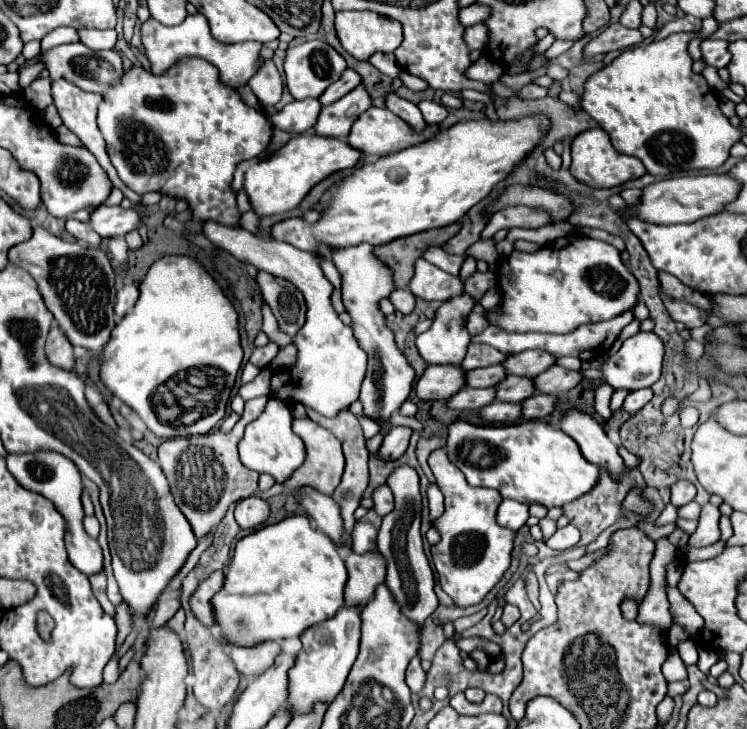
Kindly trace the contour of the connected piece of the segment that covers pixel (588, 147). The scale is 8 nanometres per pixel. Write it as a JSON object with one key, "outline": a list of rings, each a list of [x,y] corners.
{"outline":[[[594,128],[594,130],[586,130],[586,132],[578,134],[572,140],[570,150],[572,150],[570,174],[578,182],[582,182],[586,186],[592,186],[592,188],[614,188],[614,186],[620,186],[628,180],[634,180],[634,178],[640,178],[640,176],[646,174],[644,164],[638,158],[626,156],[626,154],[620,154],[620,152],[614,150],[608,134],[602,128]]]}

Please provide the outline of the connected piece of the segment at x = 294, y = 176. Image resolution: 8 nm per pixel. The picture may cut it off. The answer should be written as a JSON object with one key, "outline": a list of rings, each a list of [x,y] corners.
{"outline":[[[306,132],[294,136],[286,146],[278,148],[276,152],[266,156],[260,164],[252,166],[246,172],[244,190],[248,192],[252,208],[256,210],[258,216],[282,214],[294,210],[304,200],[304,196],[324,178],[332,176],[334,172],[354,168],[360,156],[362,156],[360,150],[354,150],[342,138],[326,138],[326,136]]]}

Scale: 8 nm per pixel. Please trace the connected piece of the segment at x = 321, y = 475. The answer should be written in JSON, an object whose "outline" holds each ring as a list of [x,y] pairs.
{"outline":[[[294,418],[292,420],[292,430],[306,444],[306,460],[304,460],[304,464],[288,480],[284,480],[288,496],[292,496],[292,498],[298,500],[298,492],[302,488],[314,488],[314,490],[330,496],[336,490],[336,486],[340,484],[342,472],[344,472],[344,454],[342,454],[340,440],[334,434],[330,434],[330,430],[318,426],[310,418]]]}

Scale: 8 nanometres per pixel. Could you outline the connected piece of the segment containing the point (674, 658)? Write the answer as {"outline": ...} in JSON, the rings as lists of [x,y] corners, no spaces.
{"outline":[[[672,648],[670,650],[670,656],[668,656],[668,660],[664,662],[664,666],[662,666],[662,674],[666,676],[666,680],[668,682],[676,682],[676,680],[686,680],[686,666],[684,666],[684,662],[682,662],[682,658],[678,656],[678,652],[676,652],[676,648]]]}

